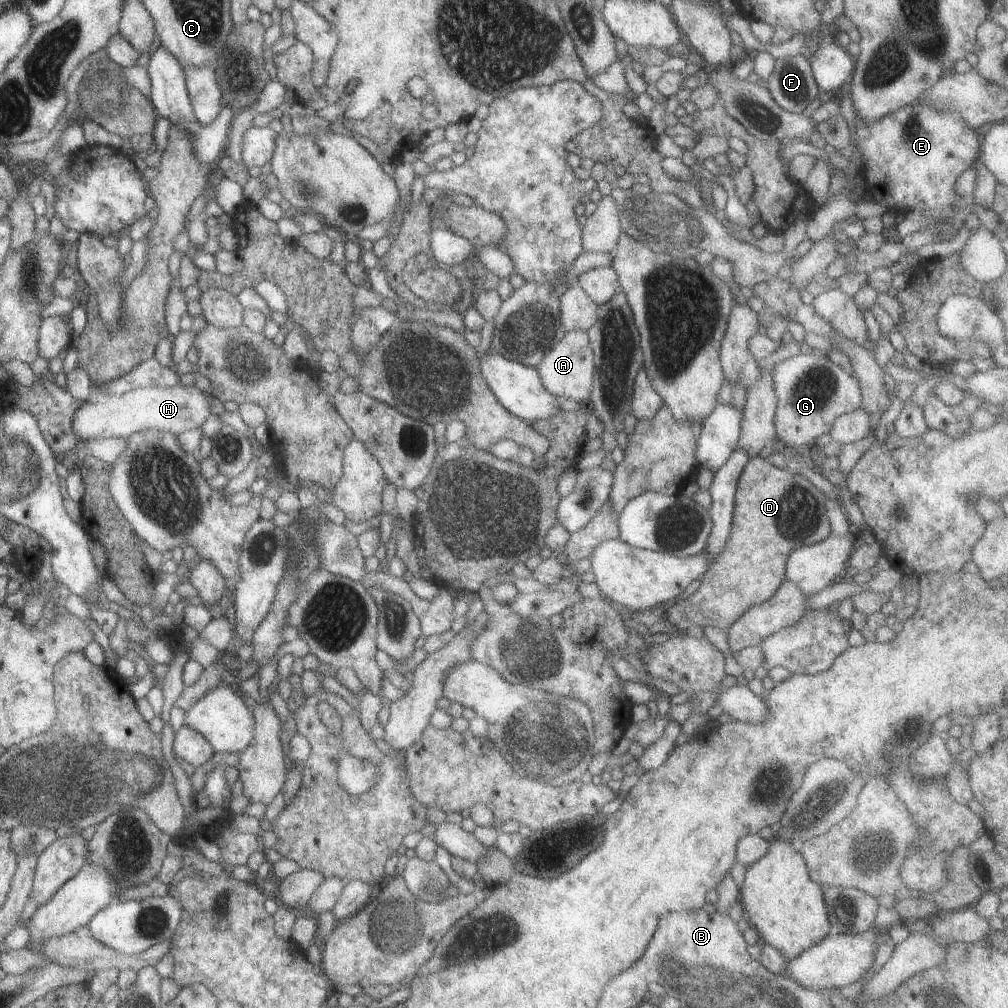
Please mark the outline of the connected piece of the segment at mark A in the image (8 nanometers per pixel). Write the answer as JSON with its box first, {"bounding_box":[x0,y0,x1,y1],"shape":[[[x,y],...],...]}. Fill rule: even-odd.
{"bounding_box":[534,330,594,405],"shape":[[[585,330],[564,331],[563,336],[543,355],[534,369],[541,386],[554,396],[577,401],[585,405],[590,395],[594,371],[593,354]]]}

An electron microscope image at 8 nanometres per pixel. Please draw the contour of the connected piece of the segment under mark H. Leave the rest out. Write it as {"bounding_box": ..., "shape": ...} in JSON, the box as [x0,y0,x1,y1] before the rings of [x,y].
{"bounding_box":[71,385,211,442],"shape":[[[193,385],[136,388],[117,395],[92,392],[75,410],[71,430],[79,442],[93,438],[126,437],[133,432],[155,429],[179,435],[200,427],[209,416],[211,393],[201,392]]]}

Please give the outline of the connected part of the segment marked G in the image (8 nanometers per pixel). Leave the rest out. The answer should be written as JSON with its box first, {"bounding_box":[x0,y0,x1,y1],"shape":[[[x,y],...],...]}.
{"bounding_box":[771,353,861,451],"shape":[[[799,353],[781,360],[771,368],[771,382],[776,396],[773,424],[776,439],[796,451],[827,434],[831,422],[842,414],[851,412],[861,404],[858,382],[827,356],[815,353]]]}

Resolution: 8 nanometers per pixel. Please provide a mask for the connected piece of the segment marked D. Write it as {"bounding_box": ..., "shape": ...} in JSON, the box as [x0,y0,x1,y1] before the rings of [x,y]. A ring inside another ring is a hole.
{"bounding_box":[663,454,830,632],"shape":[[[763,454],[749,458],[736,482],[731,530],[723,550],[707,566],[700,576],[700,585],[687,598],[676,598],[663,607],[664,619],[678,632],[689,626],[716,626],[726,631],[752,606],[765,602],[784,580],[784,566],[792,550],[815,544],[830,534],[825,510],[824,494],[817,490],[805,477],[791,473],[788,468],[777,468],[769,464]]]}

